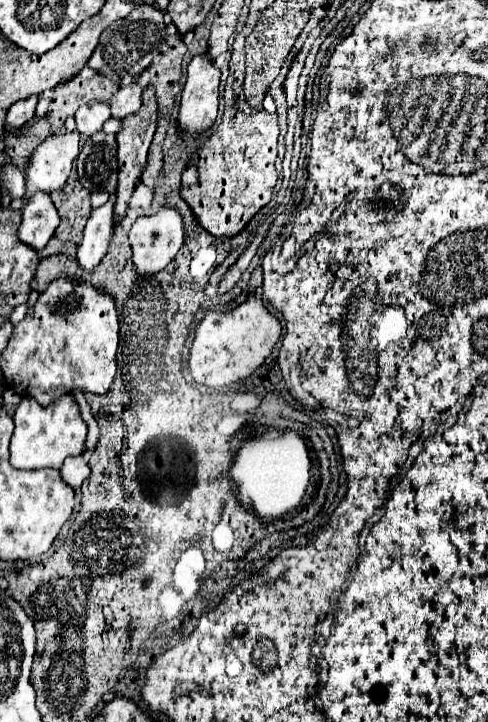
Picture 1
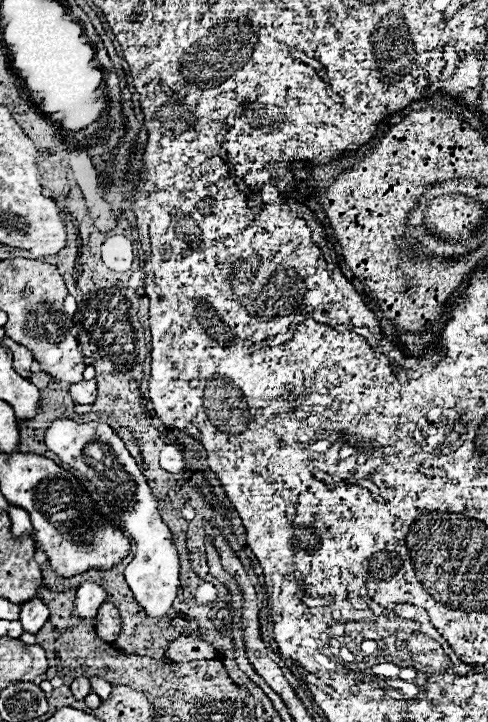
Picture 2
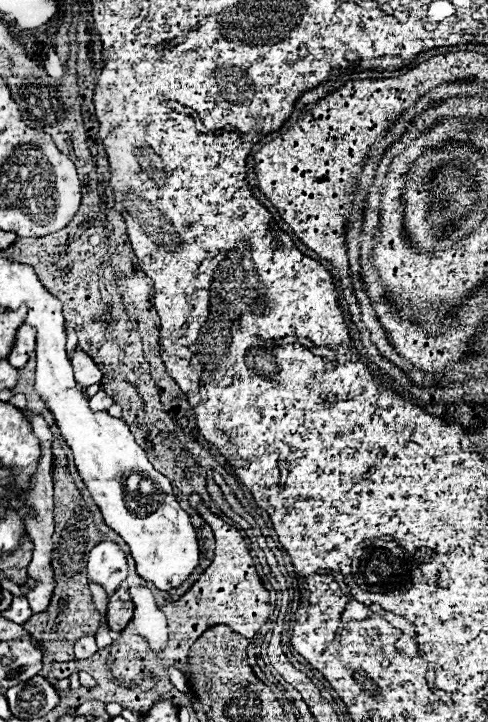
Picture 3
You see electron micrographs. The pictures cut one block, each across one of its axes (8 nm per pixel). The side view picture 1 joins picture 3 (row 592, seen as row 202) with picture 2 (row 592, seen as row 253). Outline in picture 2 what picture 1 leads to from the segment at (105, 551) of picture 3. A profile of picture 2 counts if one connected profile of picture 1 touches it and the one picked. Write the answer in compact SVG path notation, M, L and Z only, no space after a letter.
M84 582L76 592L74 612L78 618L94 618L104 600L106 600L106 590L102 586L98 586L96 582Z

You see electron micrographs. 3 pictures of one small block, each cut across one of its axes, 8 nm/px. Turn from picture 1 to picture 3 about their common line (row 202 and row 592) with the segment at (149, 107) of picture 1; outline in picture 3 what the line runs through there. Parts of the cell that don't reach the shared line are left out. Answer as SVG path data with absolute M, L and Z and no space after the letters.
M118 588L118 592L114 592L110 596L108 612L106 612L106 622L108 622L110 630L122 632L128 626L128 622L132 620L132 612L134 612L134 604L132 604L128 590Z

